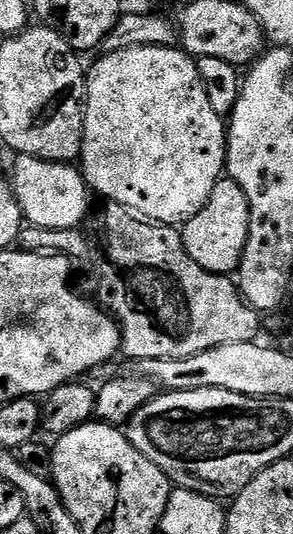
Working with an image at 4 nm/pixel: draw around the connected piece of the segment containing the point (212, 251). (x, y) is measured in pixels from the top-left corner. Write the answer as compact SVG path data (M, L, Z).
M222 178L210 192L210 198L194 218L190 218L182 226L184 245L207 272L232 274L239 269L240 259L246 250L246 242L250 234L250 202L246 202L246 194L238 182Z

